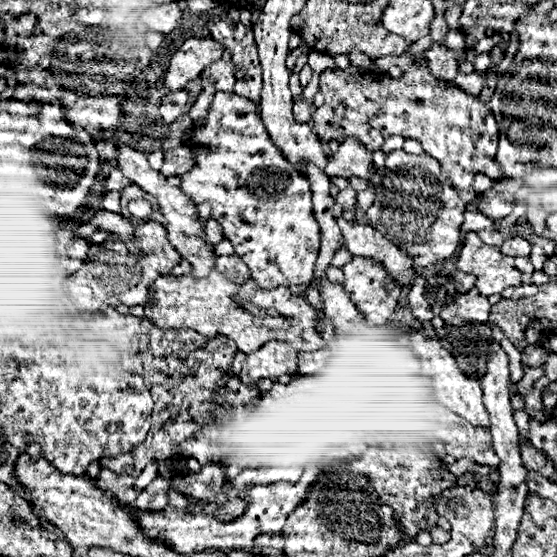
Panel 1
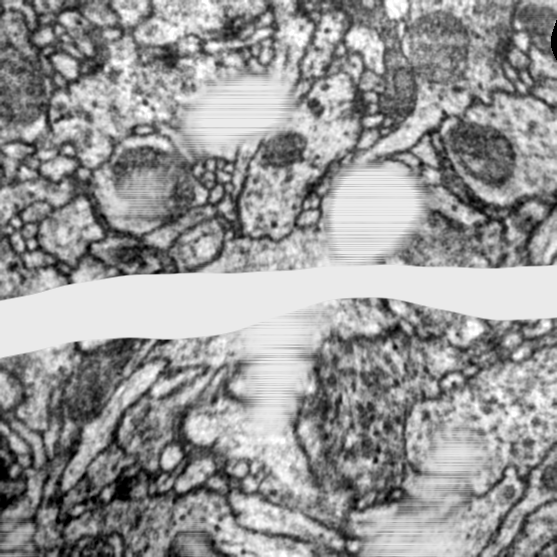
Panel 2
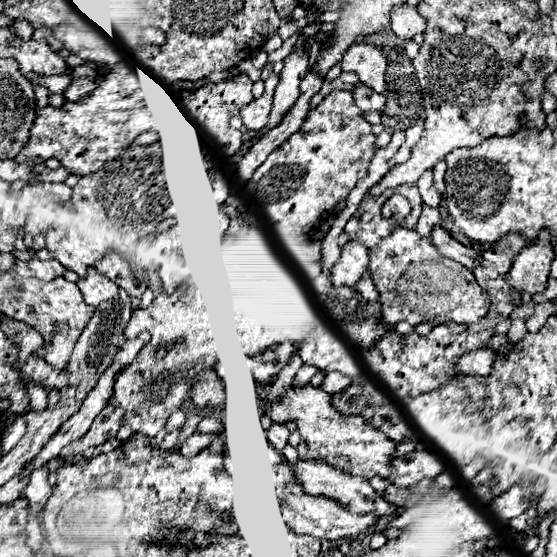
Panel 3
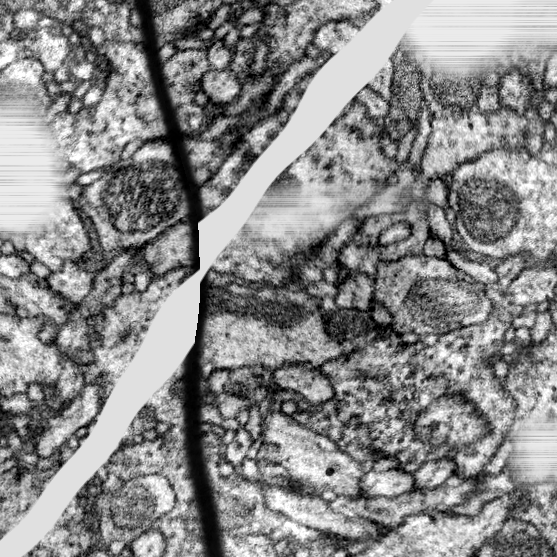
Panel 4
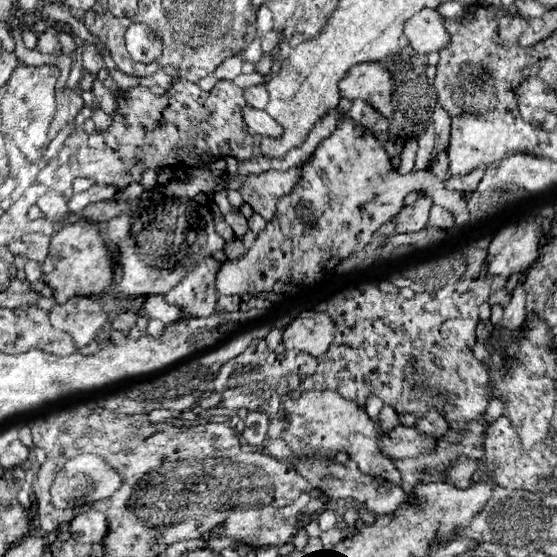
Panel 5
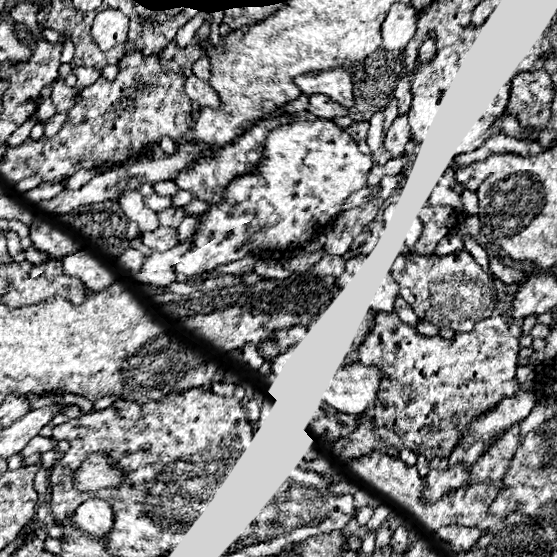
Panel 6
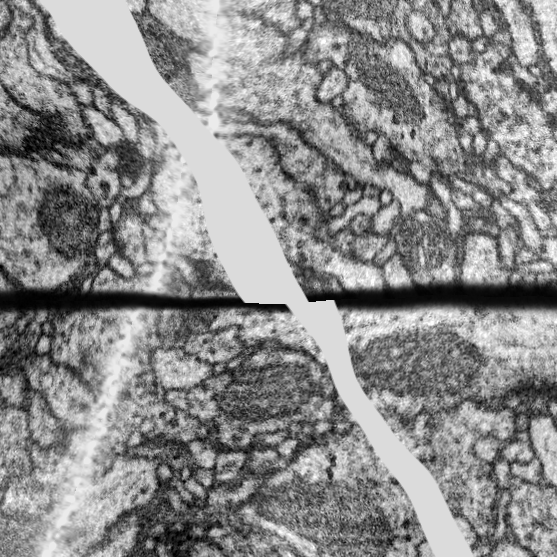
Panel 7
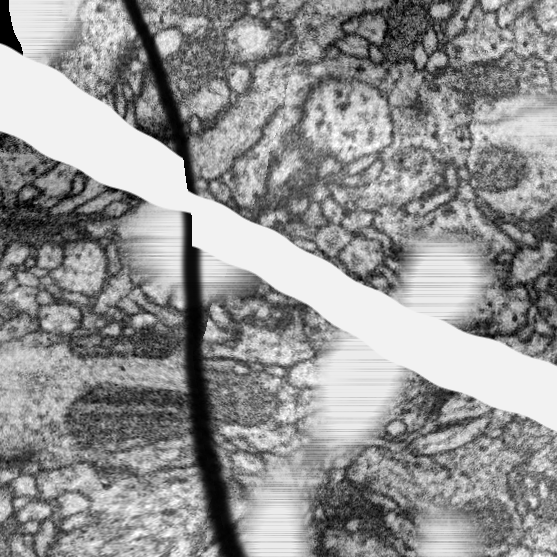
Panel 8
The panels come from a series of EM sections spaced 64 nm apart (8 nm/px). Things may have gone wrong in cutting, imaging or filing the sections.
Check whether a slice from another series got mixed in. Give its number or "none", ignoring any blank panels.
none

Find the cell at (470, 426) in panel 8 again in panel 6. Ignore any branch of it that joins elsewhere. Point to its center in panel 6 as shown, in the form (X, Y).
(436, 484)

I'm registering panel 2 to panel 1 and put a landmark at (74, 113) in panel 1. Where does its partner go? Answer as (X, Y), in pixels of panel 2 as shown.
(453, 96)

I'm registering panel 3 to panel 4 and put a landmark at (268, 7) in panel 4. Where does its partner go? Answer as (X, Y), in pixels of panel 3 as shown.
(300, 36)

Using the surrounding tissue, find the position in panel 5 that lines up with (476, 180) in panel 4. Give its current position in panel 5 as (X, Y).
(496, 183)

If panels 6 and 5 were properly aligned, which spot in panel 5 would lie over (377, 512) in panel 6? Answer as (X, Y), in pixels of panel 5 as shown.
(322, 491)

